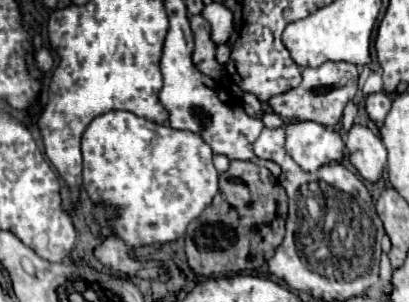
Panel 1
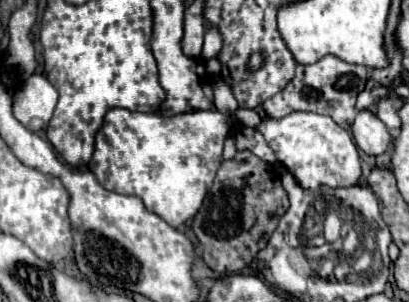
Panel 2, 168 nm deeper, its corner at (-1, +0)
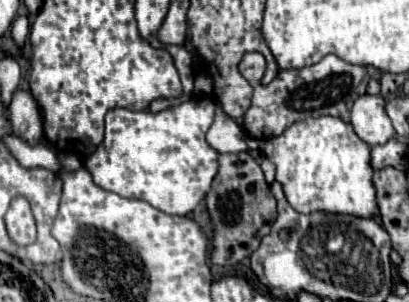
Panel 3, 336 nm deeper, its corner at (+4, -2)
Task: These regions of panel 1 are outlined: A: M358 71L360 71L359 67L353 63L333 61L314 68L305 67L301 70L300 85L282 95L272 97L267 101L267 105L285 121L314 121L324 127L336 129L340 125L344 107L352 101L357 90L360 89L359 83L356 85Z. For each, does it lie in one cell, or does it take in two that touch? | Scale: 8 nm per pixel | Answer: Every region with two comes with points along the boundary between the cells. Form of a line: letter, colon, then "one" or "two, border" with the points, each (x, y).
A: one

